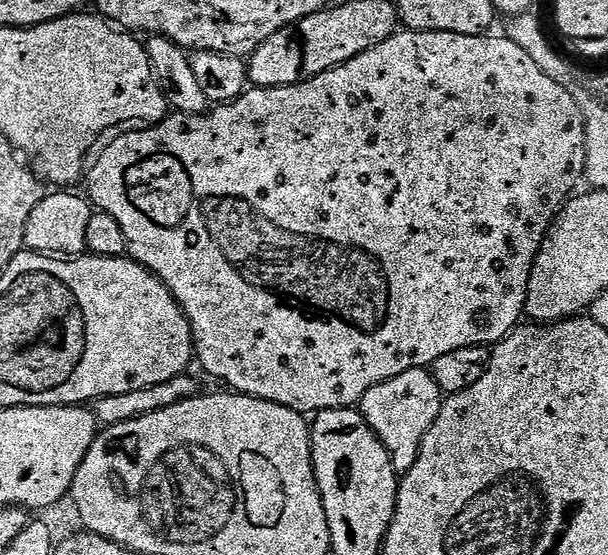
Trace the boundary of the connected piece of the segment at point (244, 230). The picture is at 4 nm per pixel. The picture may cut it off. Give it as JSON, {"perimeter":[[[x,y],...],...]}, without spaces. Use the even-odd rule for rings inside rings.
{"perimeter":[[[398,30],[398,31],[395,31],[395,33],[394,33],[394,35],[393,35],[393,36],[389,36],[389,37],[388,37],[388,39],[387,39],[387,40],[385,40],[385,41],[384,41],[384,42],[380,42],[380,43],[379,43],[379,44],[378,44],[378,45],[376,45],[376,46],[375,46],[375,47],[374,47],[374,48],[370,48],[370,49],[369,49],[369,50],[367,50],[367,51],[366,51],[366,52],[365,52],[365,53],[364,53],[364,54],[360,54],[360,55],[359,55],[359,56],[358,56],[358,57],[357,57],[357,58],[356,58],[356,59],[354,59],[354,60],[349,60],[349,61],[348,61],[348,62],[347,62],[347,63],[346,63],[346,64],[341,64],[341,66],[340,66],[340,67],[339,67],[339,68],[333,68],[333,69],[332,69],[332,70],[328,70],[328,71],[327,71],[327,72],[325,72],[325,73],[324,73],[324,74],[320,74],[320,75],[319,75],[319,76],[317,76],[317,77],[316,77],[316,78],[312,78],[312,79],[311,79],[311,80],[305,80],[305,81],[304,81],[304,82],[300,82],[300,83],[299,83],[299,84],[289,84],[289,85],[288,85],[288,86],[280,86],[280,87],[279,87],[279,88],[256,88],[256,87],[253,87],[253,86],[250,86],[250,87],[247,87],[247,89],[246,89],[246,91],[245,91],[245,92],[243,92],[243,93],[242,93],[242,95],[241,95],[241,96],[237,96],[237,97],[236,97],[236,98],[235,98],[235,99],[234,99],[234,100],[232,100],[232,101],[230,101],[230,103],[229,103],[229,104],[219,104],[219,105],[217,105],[217,106],[214,106],[214,107],[211,107],[211,108],[210,108],[210,109],[209,109],[209,110],[207,110],[207,111],[205,111],[205,112],[203,112],[203,113],[202,113],[202,115],[200,115],[200,116],[189,116],[189,114],[187,114],[187,113],[186,113],[186,112],[174,112],[174,113],[173,113],[173,114],[170,114],[170,115],[167,115],[167,117],[166,117],[166,119],[165,119],[165,120],[161,120],[161,121],[160,121],[160,123],[159,123],[159,124],[155,124],[155,125],[153,125],[153,126],[142,126],[142,127],[139,127],[139,128],[138,128],[138,129],[137,129],[137,130],[126,130],[126,131],[123,131],[123,132],[122,132],[122,133],[121,133],[121,134],[118,134],[118,135],[122,135],[122,134],[123,134],[123,136],[118,136],[118,137],[116,137],[116,138],[115,138],[115,140],[114,140],[114,141],[112,141],[112,142],[111,142],[111,144],[110,144],[110,145],[108,145],[108,146],[107,146],[107,148],[106,148],[106,149],[104,149],[104,150],[103,150],[103,152],[102,152],[102,153],[100,153],[100,154],[99,154],[99,156],[98,156],[98,161],[96,161],[96,162],[95,162],[95,164],[94,164],[94,161],[93,161],[93,163],[91,163],[91,164],[90,164],[90,165],[89,165],[89,168],[88,168],[88,180],[89,180],[89,176],[90,176],[90,192],[89,192],[89,191],[88,191],[88,199],[89,199],[89,201],[90,201],[90,203],[91,203],[91,205],[93,205],[93,207],[94,207],[94,208],[95,208],[95,209],[97,209],[97,211],[100,211],[100,212],[107,212],[107,213],[108,213],[108,214],[112,214],[112,218],[116,218],[116,222],[120,222],[120,226],[121,226],[121,227],[122,227],[122,229],[123,229],[123,230],[124,230],[124,238],[125,238],[125,239],[126,239],[126,251],[127,251],[127,253],[128,253],[128,256],[129,256],[129,259],[132,259],[132,260],[134,260],[134,261],[135,261],[135,262],[137,262],[137,263],[138,263],[138,264],[143,264],[143,266],[145,266],[145,267],[146,267],[146,268],[147,268],[147,269],[148,269],[148,271],[149,271],[149,272],[150,272],[150,273],[151,273],[151,274],[152,274],[152,275],[154,275],[154,276],[155,276],[155,277],[156,277],[156,278],[160,278],[160,282],[164,282],[164,286],[168,286],[168,290],[169,290],[169,291],[170,291],[170,292],[171,292],[171,294],[172,294],[172,295],[174,295],[174,297],[175,297],[175,298],[176,298],[176,300],[177,300],[177,302],[178,302],[178,304],[179,304],[179,306],[181,306],[181,308],[182,308],[182,313],[183,313],[183,314],[184,314],[184,315],[185,315],[185,316],[186,316],[186,317],[187,317],[187,318],[188,318],[188,322],[189,322],[189,323],[190,323],[190,329],[191,329],[191,330],[192,330],[192,334],[193,334],[193,335],[194,335],[194,355],[195,355],[195,357],[196,357],[196,360],[197,360],[197,363],[199,363],[199,362],[200,362],[200,363],[202,363],[202,368],[203,368],[203,370],[204,370],[204,371],[206,371],[206,372],[207,372],[207,374],[208,374],[208,375],[210,375],[210,376],[215,376],[215,378],[216,378],[216,379],[218,379],[218,380],[223,380],[223,382],[224,382],[224,383],[226,383],[226,384],[223,384],[223,385],[225,385],[225,387],[226,387],[226,388],[227,388],[227,389],[230,389],[230,390],[233,390],[233,391],[235,391],[235,392],[237,392],[237,393],[239,393],[239,394],[241,394],[241,395],[243,395],[243,396],[254,396],[254,397],[256,397],[256,398],[257,398],[257,400],[270,400],[270,401],[271,401],[271,402],[272,402],[272,403],[274,403],[274,404],[279,404],[279,405],[280,405],[280,406],[284,406],[284,407],[285,407],[285,408],[287,408],[287,409],[288,409],[288,410],[292,410],[292,411],[293,411],[293,412],[300,412],[300,413],[303,413],[303,414],[317,414],[317,413],[319,413],[319,412],[323,412],[323,411],[324,411],[324,410],[328,410],[328,409],[329,409],[329,408],[352,408],[352,407],[355,407],[355,405],[357,405],[357,404],[358,404],[358,403],[359,403],[359,401],[361,401],[361,398],[362,398],[362,396],[363,396],[363,395],[364,395],[364,394],[365,394],[365,392],[367,392],[367,391],[368,391],[368,390],[372,390],[372,386],[376,386],[376,385],[377,385],[377,384],[379,384],[379,383],[380,383],[380,382],[384,382],[384,381],[385,381],[385,380],[387,380],[387,379],[388,379],[388,378],[396,378],[396,374],[404,374],[404,373],[405,373],[405,372],[407,372],[407,371],[408,371],[408,370],[412,370],[412,369],[413,369],[413,368],[425,368],[425,369],[429,369],[429,367],[430,367],[430,365],[431,365],[431,364],[434,364],[434,363],[435,363],[435,362],[436,362],[436,358],[444,358],[444,354],[452,354],[452,350],[460,350],[460,349],[461,349],[461,348],[463,348],[463,347],[464,347],[464,346],[493,346],[493,345],[495,345],[495,344],[497,344],[497,343],[498,343],[498,341],[500,341],[500,340],[502,340],[502,339],[504,339],[504,338],[505,338],[505,336],[506,336],[506,335],[507,335],[507,334],[509,334],[509,333],[510,333],[510,332],[511,332],[511,330],[512,330],[512,329],[514,329],[514,328],[517,328],[517,327],[519,327],[519,324],[520,324],[520,321],[521,321],[521,320],[522,320],[522,319],[523,319],[523,316],[524,316],[524,313],[525,313],[525,310],[526,310],[526,295],[527,295],[527,294],[528,294],[528,282],[529,282],[529,281],[530,281],[530,275],[531,275],[531,274],[532,274],[532,266],[533,266],[533,265],[534,265],[534,260],[535,260],[535,259],[536,259],[536,258],[537,258],[537,257],[538,257],[538,252],[539,252],[539,251],[540,251],[540,249],[541,249],[541,248],[542,248],[542,244],[543,244],[543,243],[544,243],[544,241],[545,241],[545,240],[546,240],[546,234],[547,234],[547,232],[549,232],[549,231],[550,231],[550,229],[551,229],[551,227],[552,227],[552,225],[553,225],[553,223],[554,223],[554,221],[555,221],[555,219],[556,219],[556,217],[557,217],[557,215],[558,215],[558,213],[559,213],[559,212],[561,212],[561,211],[562,211],[562,209],[563,209],[563,207],[564,207],[564,205],[565,205],[565,203],[566,203],[566,201],[567,201],[567,200],[569,200],[569,199],[571,199],[571,196],[572,196],[572,193],[573,193],[573,192],[574,192],[574,191],[575,191],[575,189],[574,189],[574,190],[573,190],[573,188],[574,188],[574,187],[576,187],[576,186],[577,186],[577,184],[578,184],[578,179],[579,179],[579,180],[580,180],[580,181],[581,181],[581,180],[582,180],[582,179],[583,179],[583,176],[584,176],[584,173],[585,173],[585,170],[586,170],[586,135],[585,135],[585,134],[584,134],[584,122],[585,122],[585,121],[586,121],[586,119],[585,119],[585,118],[583,118],[583,116],[582,116],[582,111],[581,111],[581,110],[580,110],[580,106],[576,106],[576,102],[575,102],[575,101],[574,101],[574,93],[573,93],[573,91],[571,91],[571,89],[570,89],[570,88],[569,88],[569,87],[567,87],[567,85],[564,85],[564,84],[557,84],[557,82],[556,82],[556,81],[555,81],[555,80],[553,80],[553,79],[552,79],[552,78],[548,78],[548,74],[544,74],[544,70],[540,70],[540,66],[536,66],[536,62],[532,62],[532,58],[528,58],[528,54],[524,54],[524,50],[520,50],[520,46],[516,46],[516,42],[512,42],[512,41],[511,41],[511,40],[510,40],[510,38],[509,38],[509,36],[507,36],[507,35],[505,35],[505,34],[499,34],[499,36],[494,36],[494,35],[495,35],[495,34],[483,34],[483,35],[480,35],[480,36],[465,36],[465,35],[464,35],[464,34],[452,34],[452,33],[451,33],[451,32],[411,32],[411,31],[409,31],[409,30]]]}

